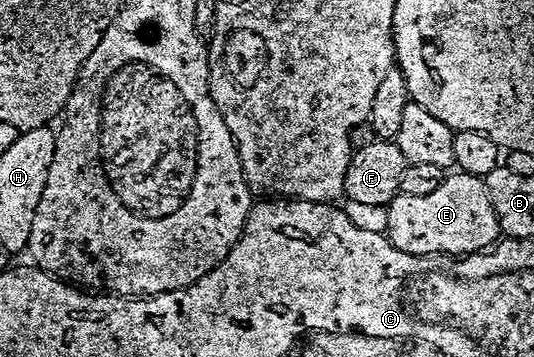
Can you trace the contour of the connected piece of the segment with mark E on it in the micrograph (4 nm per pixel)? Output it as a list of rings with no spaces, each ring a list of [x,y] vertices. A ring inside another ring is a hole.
[[[451,174],[433,193],[421,197],[398,194],[387,204],[389,225],[385,234],[394,247],[414,255],[466,257],[486,252],[500,238],[497,213],[489,201],[486,182],[478,175]]]

